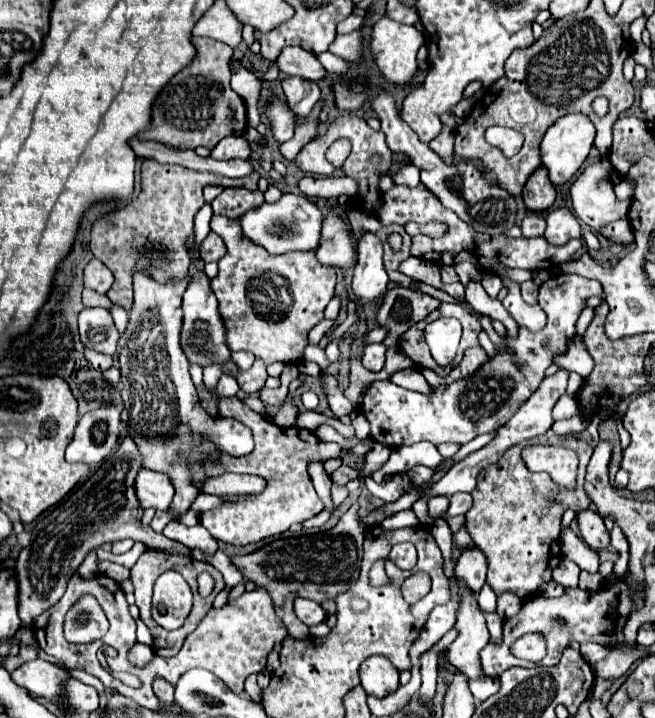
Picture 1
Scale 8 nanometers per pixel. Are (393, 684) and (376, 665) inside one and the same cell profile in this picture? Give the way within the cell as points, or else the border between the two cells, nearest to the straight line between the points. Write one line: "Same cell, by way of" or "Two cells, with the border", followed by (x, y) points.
Same cell, by way of (385, 672)

